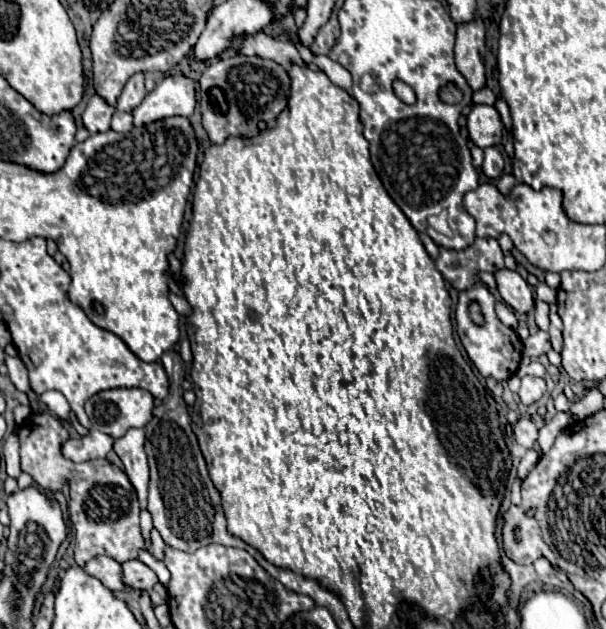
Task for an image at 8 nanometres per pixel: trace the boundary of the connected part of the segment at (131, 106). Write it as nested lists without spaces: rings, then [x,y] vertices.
[[[139,72],[139,74],[129,78],[121,96],[117,98],[115,108],[119,112],[133,112],[141,104],[141,100],[145,98],[145,94],[147,94],[147,90],[145,90],[145,84],[143,84],[143,74]]]

